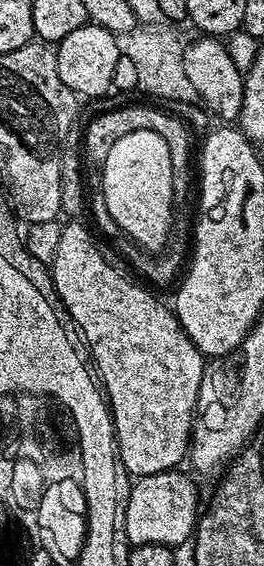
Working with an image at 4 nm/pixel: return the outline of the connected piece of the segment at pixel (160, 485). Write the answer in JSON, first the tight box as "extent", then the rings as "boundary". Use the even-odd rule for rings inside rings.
{"extent":[125,469,201,549],"boundary":[[[172,469],[140,475],[132,482],[129,505],[125,513],[125,533],[132,548],[145,545],[161,545],[178,549],[183,542],[195,534],[195,524],[201,514],[201,499],[195,488],[196,480],[190,474],[182,475],[182,470]]]}

